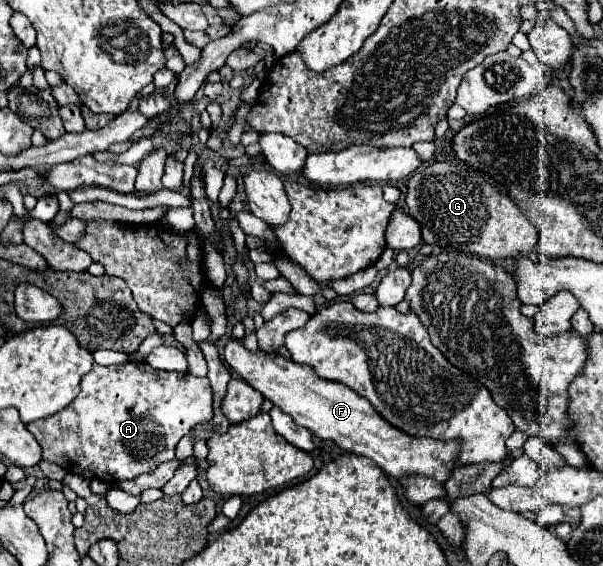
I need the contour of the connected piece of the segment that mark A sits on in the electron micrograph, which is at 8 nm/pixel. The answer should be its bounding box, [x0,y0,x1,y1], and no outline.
[26,362,212,482]

